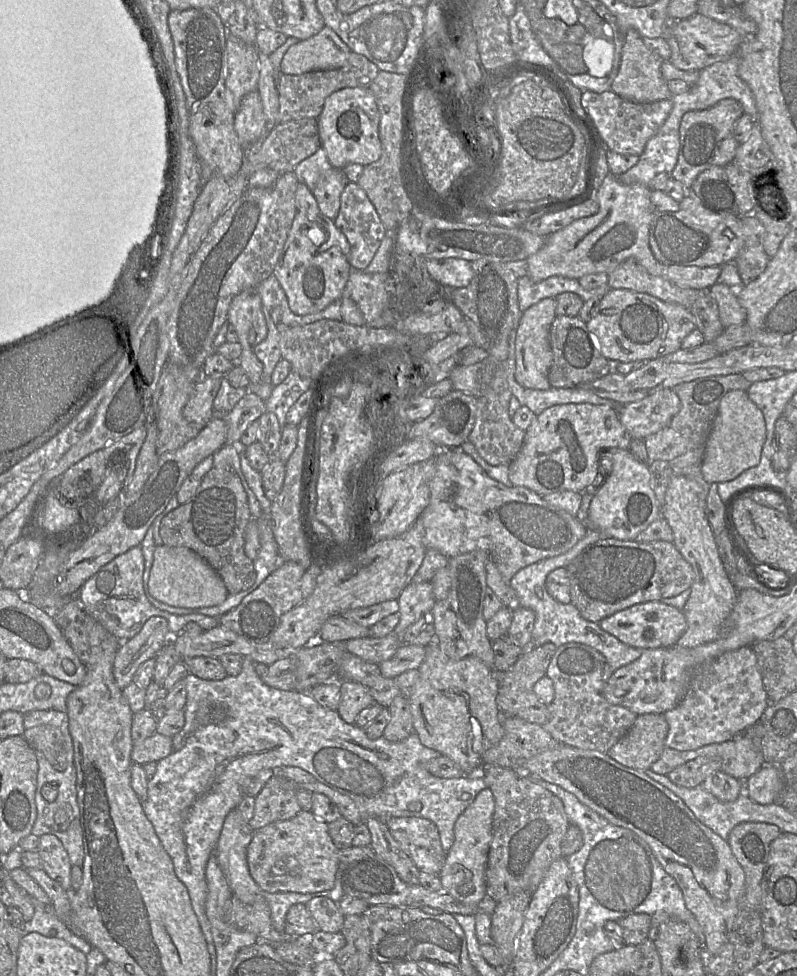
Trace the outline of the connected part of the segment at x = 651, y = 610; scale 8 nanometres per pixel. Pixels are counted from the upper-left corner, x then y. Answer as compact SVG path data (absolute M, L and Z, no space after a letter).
M660 601L633 605L602 619L598 624L603 630L612 634L621 642L640 649L668 648L674 646L687 627L687 621L682 610Z

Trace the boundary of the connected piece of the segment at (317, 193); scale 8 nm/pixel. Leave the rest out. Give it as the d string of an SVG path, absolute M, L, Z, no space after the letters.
M332 167L321 173L313 195L321 212L335 219L338 215L341 202L341 194L349 182L343 168Z

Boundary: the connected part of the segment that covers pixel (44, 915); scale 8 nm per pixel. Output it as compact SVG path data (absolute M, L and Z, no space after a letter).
M52 906L47 909L35 909L33 917L26 921L24 933L37 932L46 937L57 937L65 940L78 950L88 955L92 946L81 936L74 934L67 925L53 912Z

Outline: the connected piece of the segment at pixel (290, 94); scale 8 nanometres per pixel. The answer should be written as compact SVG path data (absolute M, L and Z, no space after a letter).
M350 52L346 63L332 70L318 70L299 75L282 74L278 80L279 113L278 123L310 118L317 119L322 112L325 99L342 88L369 88L379 72L378 67L365 56Z

